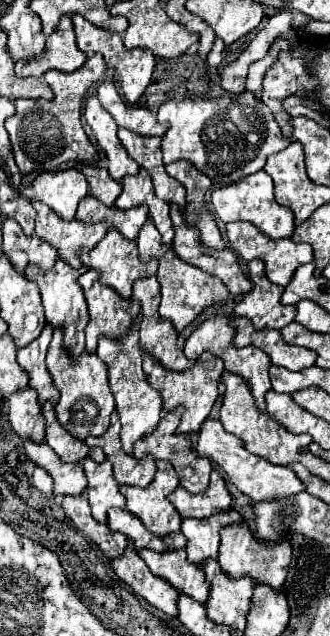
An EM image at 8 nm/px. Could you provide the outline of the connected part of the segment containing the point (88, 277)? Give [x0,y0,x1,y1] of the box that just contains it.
[79,269,139,351]

